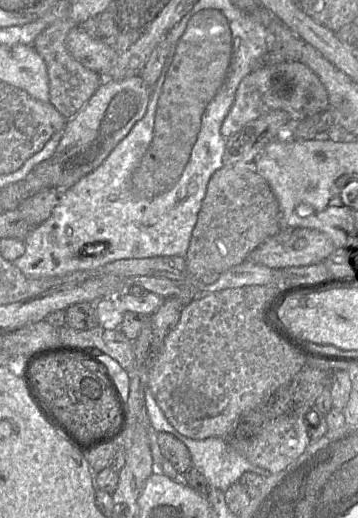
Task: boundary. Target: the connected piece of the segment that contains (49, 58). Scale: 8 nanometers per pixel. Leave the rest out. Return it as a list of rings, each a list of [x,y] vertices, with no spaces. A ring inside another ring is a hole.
[[[72,20],[55,21],[34,40],[32,47],[43,58],[49,78],[50,103],[66,118],[74,117],[91,98],[103,80],[102,75],[84,67],[68,51],[66,37],[78,24]]]

